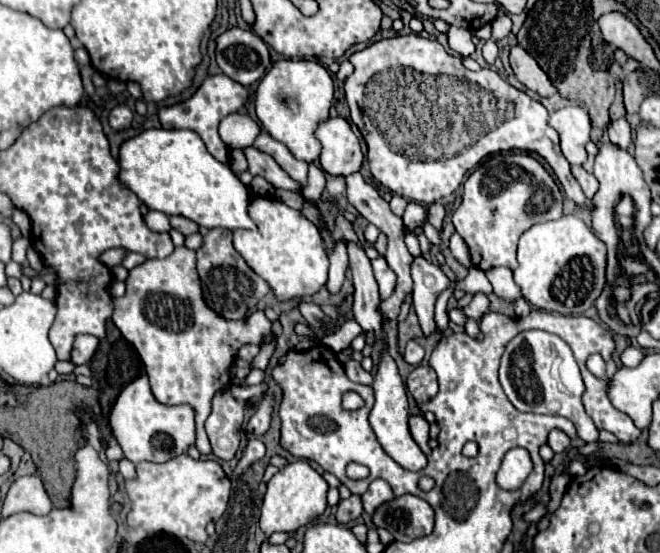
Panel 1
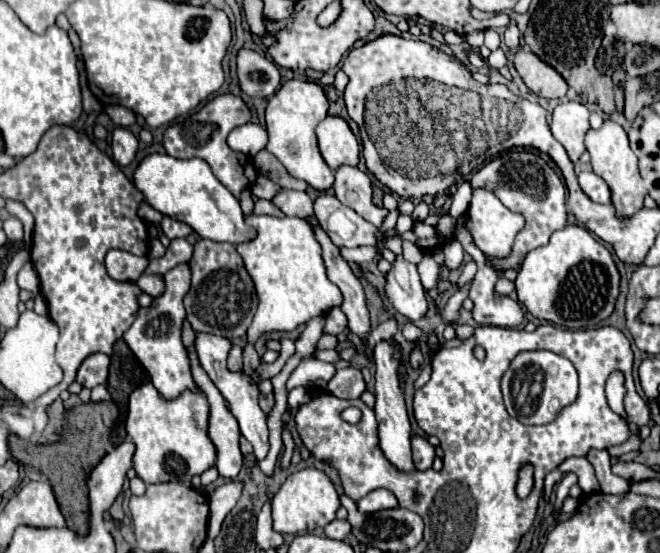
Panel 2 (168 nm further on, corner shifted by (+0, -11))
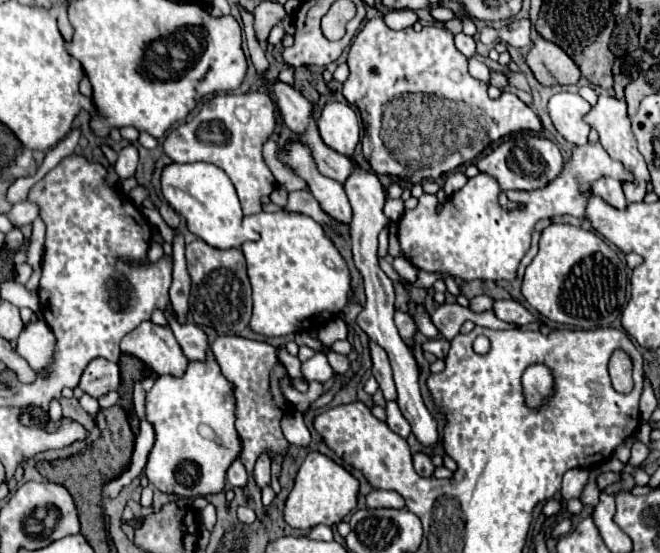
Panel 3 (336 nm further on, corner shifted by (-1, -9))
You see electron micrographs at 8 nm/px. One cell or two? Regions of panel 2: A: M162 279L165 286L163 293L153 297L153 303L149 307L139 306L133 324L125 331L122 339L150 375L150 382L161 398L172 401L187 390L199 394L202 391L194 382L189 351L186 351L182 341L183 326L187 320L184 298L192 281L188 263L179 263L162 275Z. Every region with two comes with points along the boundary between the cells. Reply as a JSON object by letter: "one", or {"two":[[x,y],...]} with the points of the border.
{"A":"one"}

